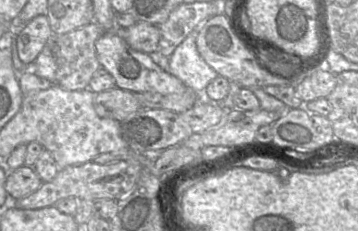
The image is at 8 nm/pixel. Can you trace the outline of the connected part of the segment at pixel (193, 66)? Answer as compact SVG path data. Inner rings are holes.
M198 24L169 56L169 73L182 83L202 95L207 85L218 74L200 56L196 48L196 38L200 31Z

